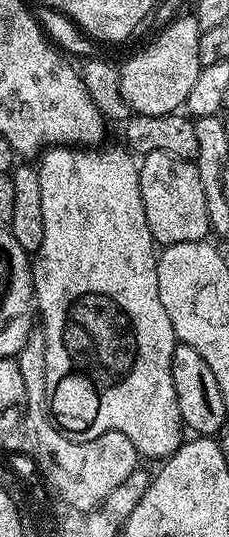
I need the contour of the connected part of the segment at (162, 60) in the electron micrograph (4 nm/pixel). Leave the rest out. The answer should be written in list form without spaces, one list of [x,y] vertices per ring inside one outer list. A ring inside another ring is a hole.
[[[196,16],[177,17],[146,49],[129,57],[120,66],[123,99],[134,114],[163,115],[176,113],[184,106],[195,79],[203,68],[199,59],[199,39],[203,30]]]

